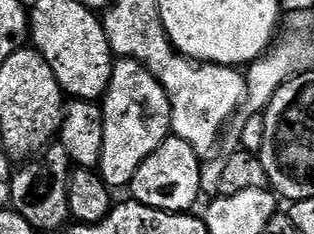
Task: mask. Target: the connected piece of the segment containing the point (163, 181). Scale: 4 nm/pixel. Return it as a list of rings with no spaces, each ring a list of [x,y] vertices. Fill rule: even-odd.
[[[169,135],[144,160],[142,167],[138,167],[130,186],[131,200],[167,213],[187,213],[195,210],[196,200],[201,200],[202,197],[200,191],[201,168],[202,158],[196,154],[194,147],[190,147],[190,143],[186,143],[186,139],[178,139],[175,135]]]

